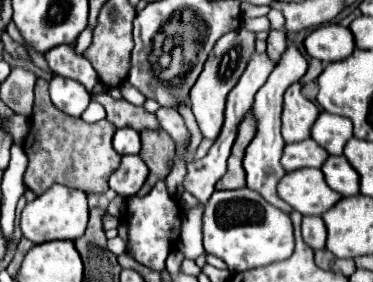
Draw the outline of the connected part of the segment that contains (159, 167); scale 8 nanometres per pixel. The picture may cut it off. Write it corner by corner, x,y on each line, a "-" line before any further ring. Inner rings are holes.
144,130
140,132
140,136
142,136
140,158
150,168
150,174
136,196
146,196
156,182
168,176
174,160
174,140
164,130

